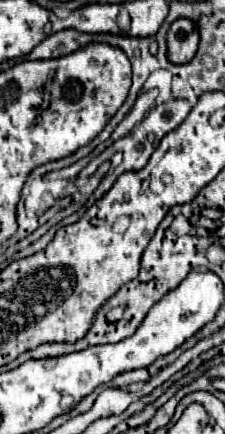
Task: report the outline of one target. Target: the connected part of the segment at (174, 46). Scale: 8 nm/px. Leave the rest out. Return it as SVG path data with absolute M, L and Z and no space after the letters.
M178 18L168 32L168 60L172 64L186 64L194 58L200 42L198 24L190 18Z

